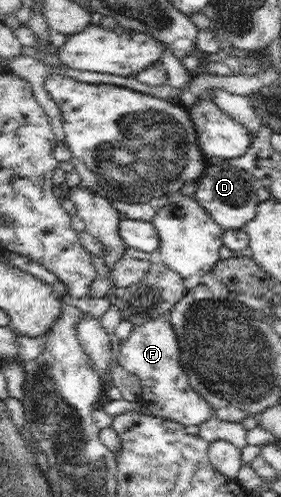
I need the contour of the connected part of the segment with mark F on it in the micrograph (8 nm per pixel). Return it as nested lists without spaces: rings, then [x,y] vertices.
[[[169,314],[134,326],[131,335],[122,341],[118,350],[120,363],[126,370],[137,374],[144,383],[140,401],[145,407],[144,413],[177,421],[186,427],[199,427],[213,416],[217,416],[214,406],[191,384],[191,376],[183,366],[181,338]]]

